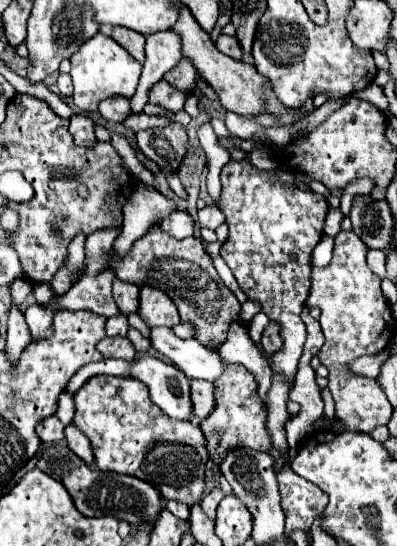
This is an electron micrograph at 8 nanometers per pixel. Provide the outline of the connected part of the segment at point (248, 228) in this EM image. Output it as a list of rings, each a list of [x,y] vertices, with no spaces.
[[[229,161],[221,169],[221,197],[219,197],[219,207],[227,215],[227,227],[229,227],[229,237],[221,247],[221,257],[233,271],[241,291],[261,303],[263,313],[269,319],[275,319],[281,325],[281,335],[283,335],[283,349],[273,353],[271,367],[277,373],[273,377],[273,385],[267,393],[267,429],[271,435],[273,445],[287,457],[287,439],[285,439],[285,421],[287,421],[287,401],[289,401],[289,385],[285,377],[295,377],[297,373],[297,363],[303,351],[305,343],[305,325],[301,321],[301,309],[305,307],[309,287],[311,287],[311,253],[315,245],[323,237],[323,221],[327,215],[327,201],[323,195],[313,193],[313,191],[301,191],[295,185],[283,183],[277,177],[277,171],[261,171],[253,167],[249,161]]]

